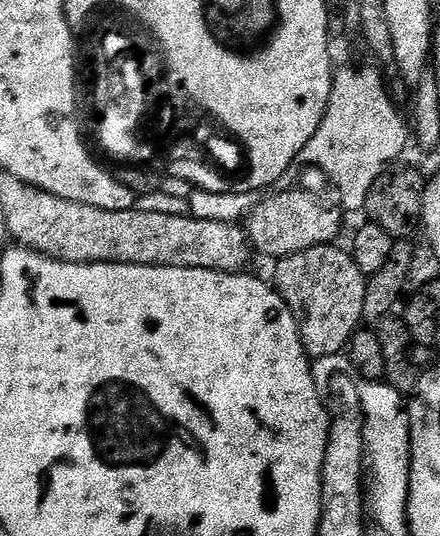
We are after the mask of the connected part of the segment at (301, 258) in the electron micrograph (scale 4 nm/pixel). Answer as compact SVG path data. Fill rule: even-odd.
M336 243L315 246L299 254L282 256L271 277L277 293L287 302L297 320L305 353L313 360L340 356L362 327L363 298L367 278L355 266L352 255Z

